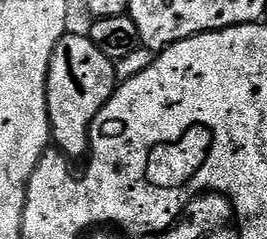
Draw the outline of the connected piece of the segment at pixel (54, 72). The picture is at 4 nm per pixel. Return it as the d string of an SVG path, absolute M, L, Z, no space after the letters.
M68 34L57 42L47 75L47 109L54 147L68 158L88 151L91 127L97 114L111 100L117 87L116 65L97 46L90 35Z

